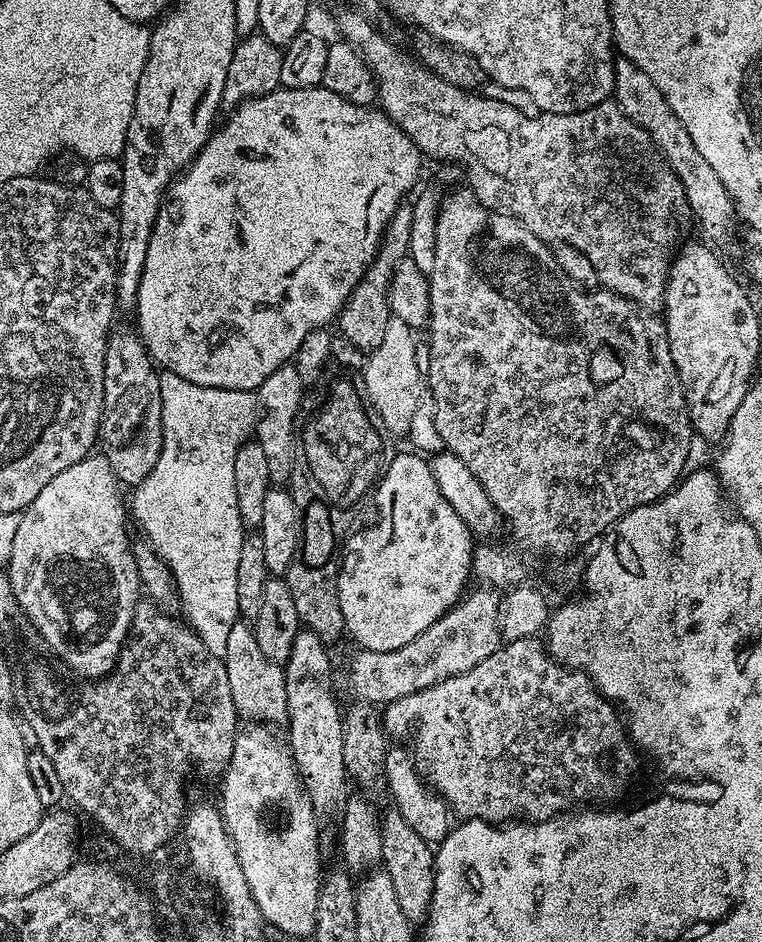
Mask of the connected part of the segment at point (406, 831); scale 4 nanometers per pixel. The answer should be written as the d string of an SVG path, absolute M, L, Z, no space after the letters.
M395 806L388 808L380 817L380 833L382 834L382 869L388 874L394 886L395 897L400 909L412 922L420 922L427 917L434 890L434 870L436 857L433 845L430 845L414 831L398 814Z

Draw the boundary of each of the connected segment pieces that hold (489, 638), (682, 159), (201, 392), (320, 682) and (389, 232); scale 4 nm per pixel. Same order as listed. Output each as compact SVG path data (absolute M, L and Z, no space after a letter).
M480 586L477 592L469 591L455 608L448 609L444 615L430 626L430 630L422 630L418 638L406 642L406 646L398 646L398 650L360 650L357 656L348 664L348 688L353 692L357 701L377 706L387 706L406 694L414 694L418 690L426 690L438 682L451 676L470 670L500 647L500 601L499 591L488 586Z
M620 58L615 61L615 65L614 99L616 103L620 105L621 110L628 118L638 126L642 126L642 130L646 130L646 134L650 134L656 148L666 158L668 165L678 174L682 186L686 190L686 200L691 215L693 217L696 215L701 230L709 236L707 239L709 241L717 240L720 244L732 244L735 240L737 243L738 236L735 236L736 220L738 224L736 201L732 199L726 186L722 186L722 178L718 178L718 174L712 169L710 162L706 162L706 158L702 158L702 154L698 154L698 146L694 146L690 134L686 134L686 126L682 126L678 114L674 114L674 110L670 110L670 102L666 102L666 98L662 98L662 90L658 90L658 86L654 86L654 81L650 79L650 74L646 74L646 70L634 66L634 62Z
M160 372L160 394L162 396L162 450L158 454L158 462L154 470L145 480L135 485L136 492L130 496L130 516L140 523L140 528L144 531L143 539L158 553L164 560L164 564L172 571L172 578L176 582L176 594L179 603L184 603L183 619L189 628L202 638L202 646L210 650L210 654L223 657L226 654L226 646L230 630L241 619L240 607L238 606L238 557L242 551L242 542L246 535L246 529L242 518L238 514L238 494L234 494L234 454L244 444L244 441L253 435L258 419L258 396L256 392L246 390L226 390L225 388L207 388L206 386L196 386L194 382L186 382L178 378L178 374L173 372Z
M301 630L294 638L288 660L283 663L288 695L286 747L292 753L304 791L311 798L312 811L321 821L335 821L344 811L350 795L342 758L344 712L332 693L332 660L328 657L328 648L318 634Z
M401 206L392 215L380 241L380 249L376 251L376 257L373 258L364 277L358 282L358 286L354 286L350 298L346 298L340 311L338 317L339 335L344 336L355 348L362 350L365 354L373 352L382 343L382 337L386 334L386 326L390 319L388 291L392 281L392 271L395 270L396 264L402 262L402 258L408 255L411 221L412 210L408 206Z

